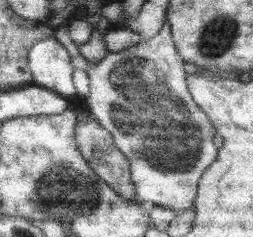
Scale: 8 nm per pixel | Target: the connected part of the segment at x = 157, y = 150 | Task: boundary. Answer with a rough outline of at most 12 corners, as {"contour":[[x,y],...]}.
{"contour":[[168,20],[87,71],[136,201],[191,209],[218,155]]}

